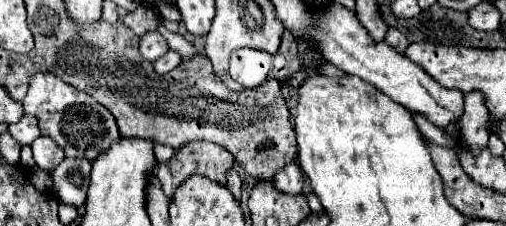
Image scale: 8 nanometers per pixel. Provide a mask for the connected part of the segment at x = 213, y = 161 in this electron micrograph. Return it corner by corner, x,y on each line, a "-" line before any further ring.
194,141
180,147
176,155
166,163
160,163
156,167
156,177
160,179
162,191
172,197
176,193
176,187
180,187
180,183
194,173
208,175
216,183
226,185
226,173
232,167
234,159
224,147
206,141

